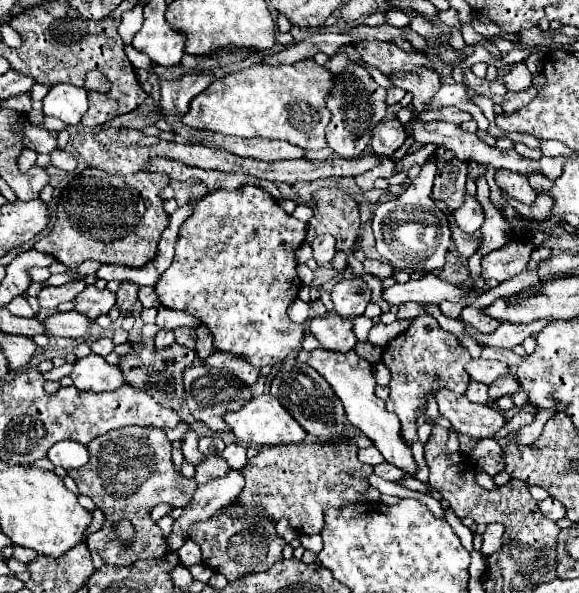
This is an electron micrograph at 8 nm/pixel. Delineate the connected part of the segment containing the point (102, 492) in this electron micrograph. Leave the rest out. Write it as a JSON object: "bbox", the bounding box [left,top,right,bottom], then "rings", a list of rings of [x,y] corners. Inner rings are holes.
{"bbox":[68,427,196,565],"rings":[[[122,427],[96,437],[86,447],[90,461],[84,467],[68,471],[68,475],[76,481],[80,493],[88,495],[104,513],[106,529],[112,529],[112,521],[116,519],[128,519],[136,529],[140,527],[140,533],[130,547],[122,547],[120,543],[106,545],[104,533],[94,533],[86,539],[88,549],[92,553],[98,553],[110,565],[132,565],[138,559],[164,557],[166,547],[162,545],[162,531],[150,517],[150,511],[158,503],[186,507],[192,501],[196,489],[194,479],[184,479],[176,473],[172,463],[172,443],[156,427]]]}

